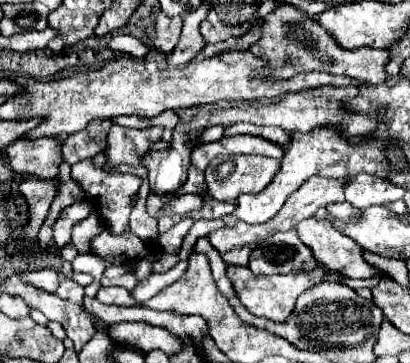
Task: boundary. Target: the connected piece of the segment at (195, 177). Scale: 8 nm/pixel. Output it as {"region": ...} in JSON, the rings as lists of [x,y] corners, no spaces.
{"region":[[[190,166],[190,170],[188,170],[190,174],[188,174],[188,180],[184,182],[184,186],[180,186],[176,192],[178,194],[186,194],[186,192],[198,192],[200,194],[200,190],[204,190],[204,174],[202,172],[198,172],[194,166]]]}

